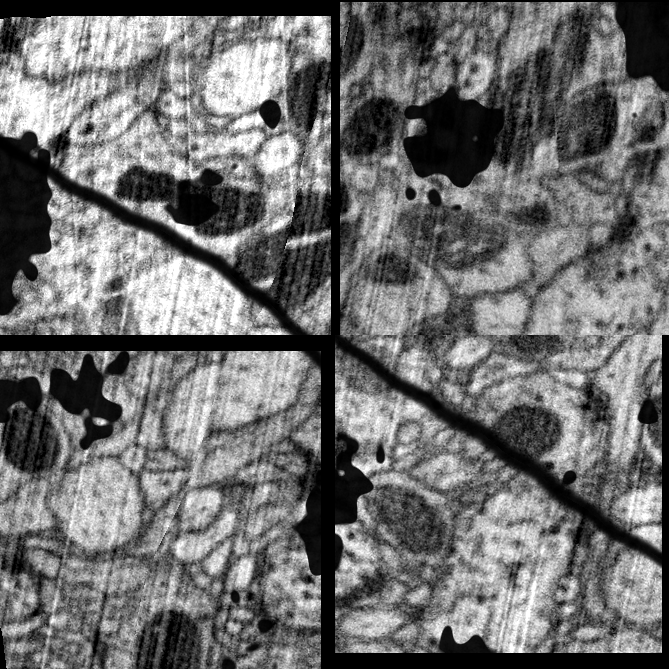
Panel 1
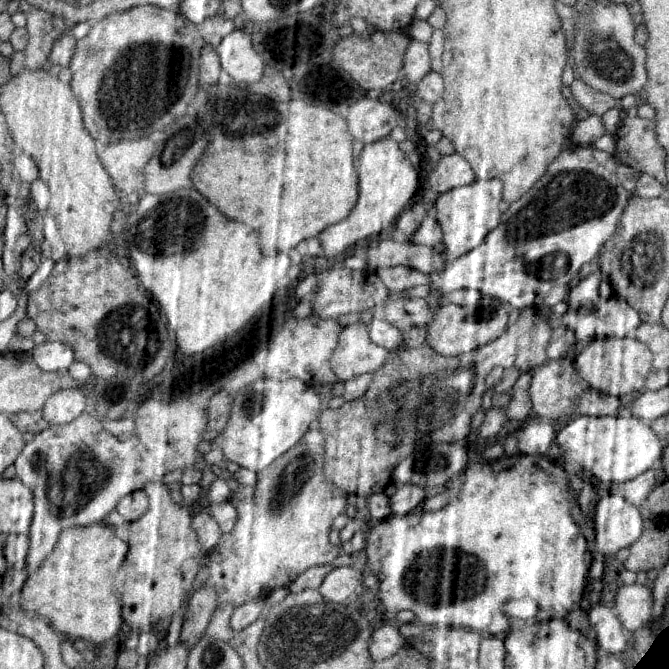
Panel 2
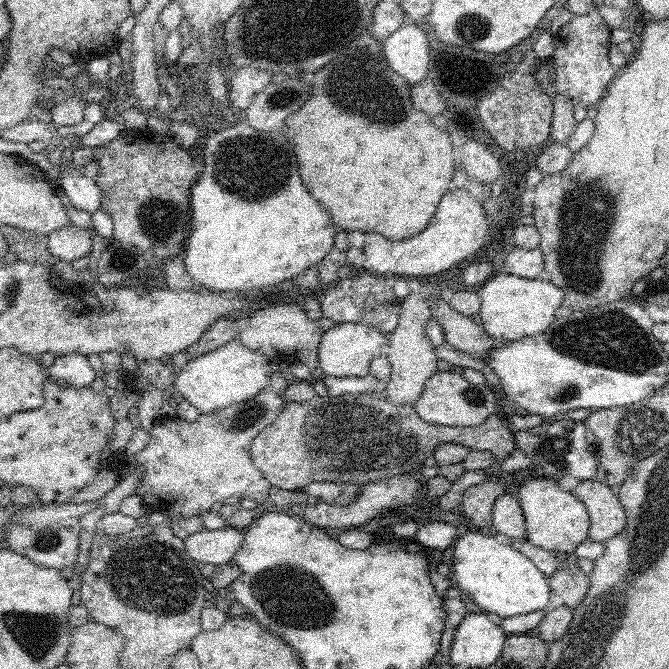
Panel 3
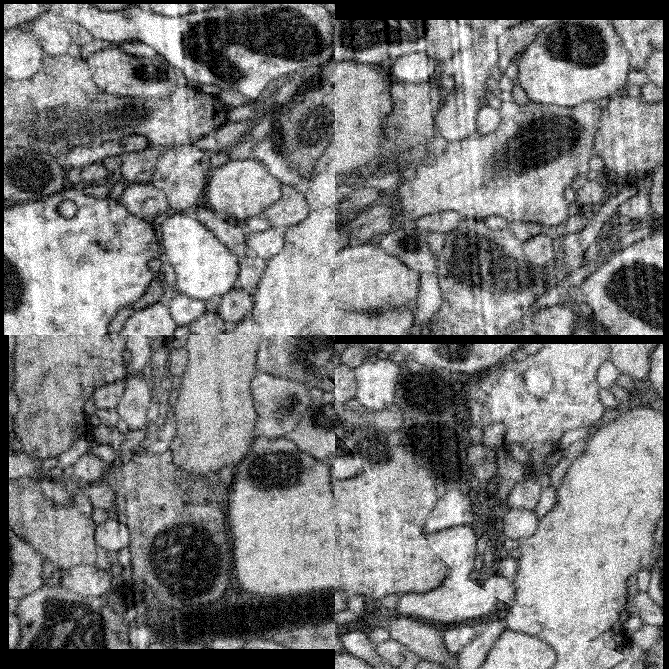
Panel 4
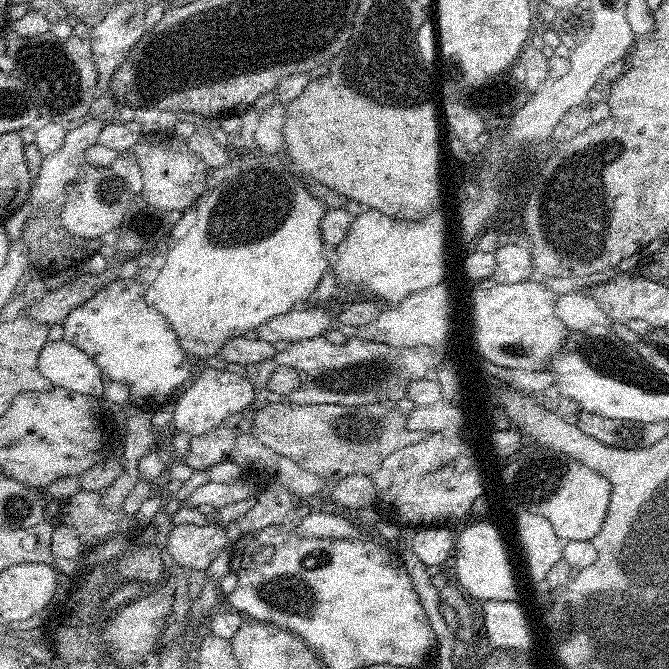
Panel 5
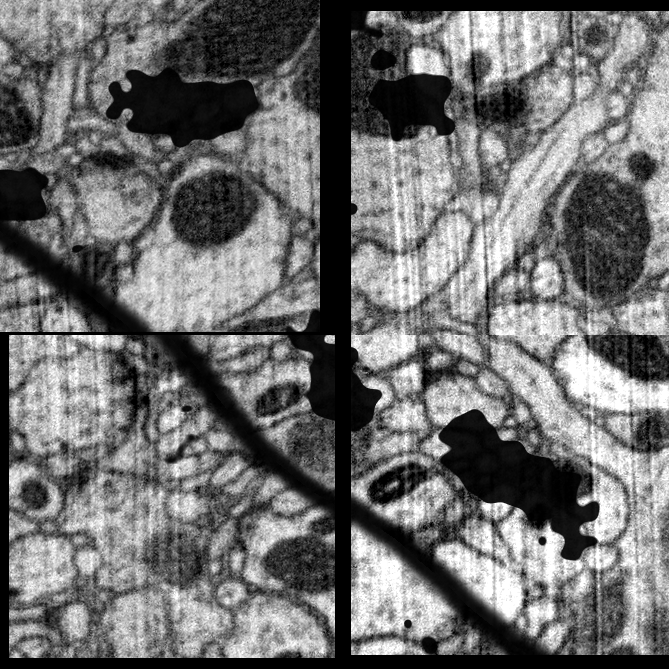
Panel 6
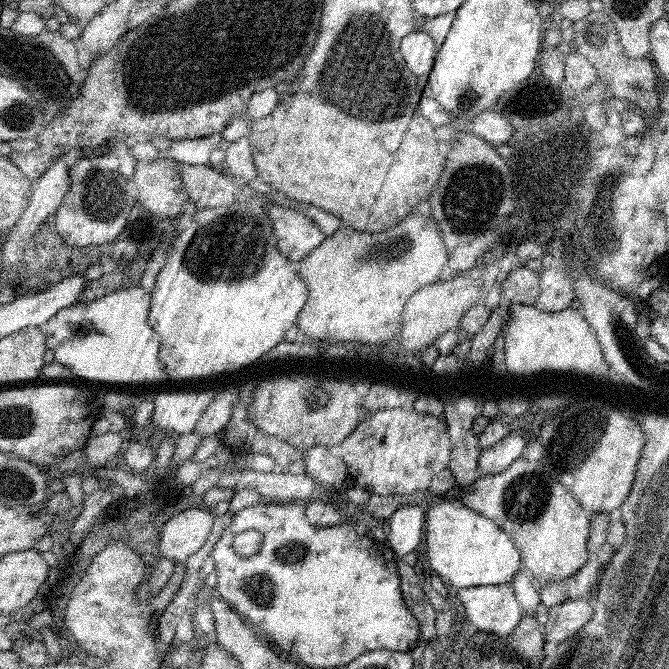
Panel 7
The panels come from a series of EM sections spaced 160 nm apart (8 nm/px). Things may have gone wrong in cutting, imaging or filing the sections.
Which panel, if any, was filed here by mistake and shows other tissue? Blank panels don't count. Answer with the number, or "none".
1

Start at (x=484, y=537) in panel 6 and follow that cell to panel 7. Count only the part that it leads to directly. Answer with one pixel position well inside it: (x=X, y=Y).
(x=460, y=410)

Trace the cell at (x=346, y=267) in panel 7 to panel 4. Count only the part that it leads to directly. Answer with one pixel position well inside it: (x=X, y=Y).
(x=470, y=592)

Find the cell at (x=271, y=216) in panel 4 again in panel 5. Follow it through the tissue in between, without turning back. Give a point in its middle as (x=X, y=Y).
(x=575, y=499)

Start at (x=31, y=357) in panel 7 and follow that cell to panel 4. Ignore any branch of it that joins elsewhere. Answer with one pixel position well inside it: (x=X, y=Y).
(x=335, y=116)

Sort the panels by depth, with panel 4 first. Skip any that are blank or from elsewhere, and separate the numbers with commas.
4, 2, 3, 6, 5, 7

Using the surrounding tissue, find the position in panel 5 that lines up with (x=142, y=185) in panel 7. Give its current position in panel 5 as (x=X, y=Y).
(x=155, y=168)

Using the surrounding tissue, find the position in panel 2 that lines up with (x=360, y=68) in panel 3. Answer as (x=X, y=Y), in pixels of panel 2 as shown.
(x=213, y=96)

